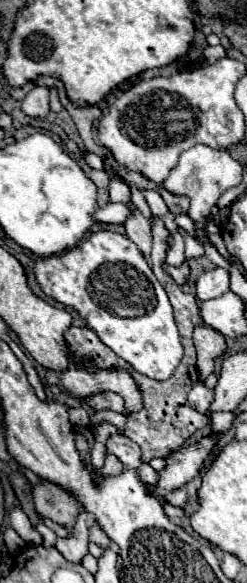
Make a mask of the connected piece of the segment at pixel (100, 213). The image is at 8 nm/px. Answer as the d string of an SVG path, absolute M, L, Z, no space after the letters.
M106 204L104 208L98 208L94 212L94 220L104 222L104 224L124 224L126 216L128 216L128 208L126 204Z

